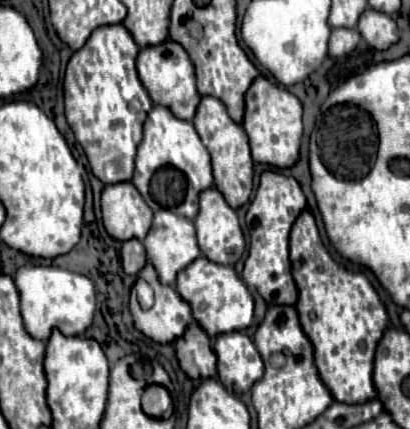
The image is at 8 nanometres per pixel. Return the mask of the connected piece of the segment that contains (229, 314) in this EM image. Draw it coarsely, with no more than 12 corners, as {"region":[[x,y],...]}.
{"region":[[197,258],[175,284],[215,338],[253,322],[231,266]]}

